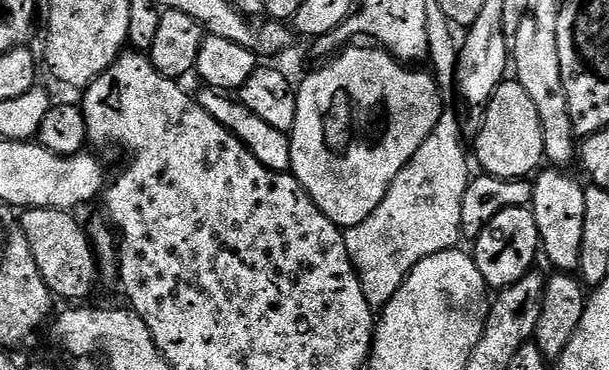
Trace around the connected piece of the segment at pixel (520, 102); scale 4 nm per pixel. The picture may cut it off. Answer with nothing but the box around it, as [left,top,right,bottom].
[473,80,544,179]

